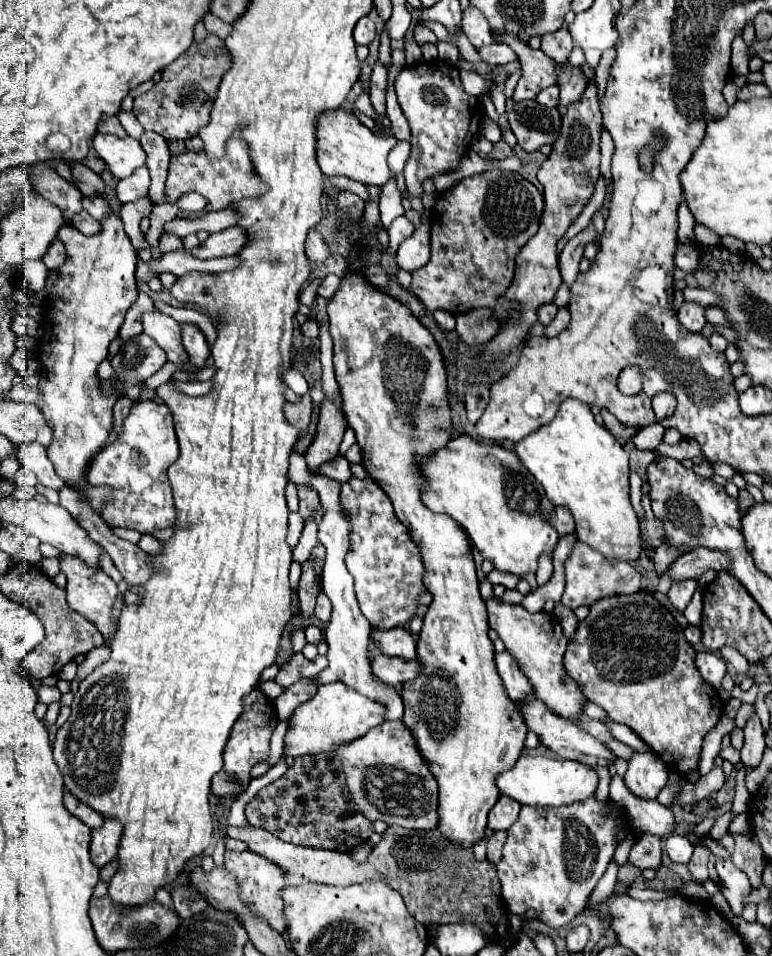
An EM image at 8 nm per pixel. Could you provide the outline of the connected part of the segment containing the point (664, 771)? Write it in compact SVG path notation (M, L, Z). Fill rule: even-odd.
M635 753L625 773L627 789L643 799L655 799L667 783L669 769L655 753Z

